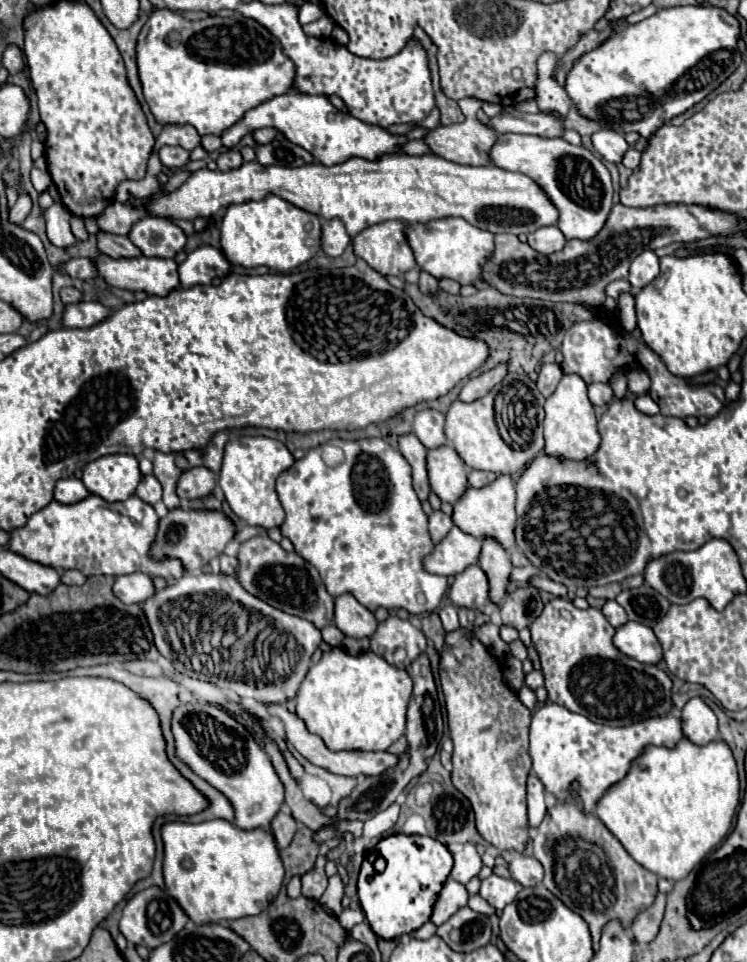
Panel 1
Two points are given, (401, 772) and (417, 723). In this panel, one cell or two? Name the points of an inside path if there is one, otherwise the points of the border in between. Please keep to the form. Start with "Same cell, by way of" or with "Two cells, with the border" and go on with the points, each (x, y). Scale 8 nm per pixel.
Same cell, by way of (402, 779), (412, 769)

